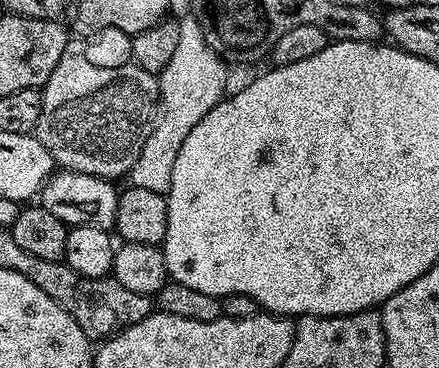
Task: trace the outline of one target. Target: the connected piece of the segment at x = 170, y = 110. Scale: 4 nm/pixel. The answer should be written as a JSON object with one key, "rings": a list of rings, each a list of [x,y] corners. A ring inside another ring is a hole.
{"rings":[[[187,16],[177,19],[180,28],[180,41],[172,60],[168,60],[168,68],[157,75],[158,105],[160,113],[154,123],[148,140],[144,140],[144,148],[131,168],[128,175],[129,185],[136,188],[149,188],[152,192],[169,194],[172,188],[172,167],[176,165],[176,155],[184,145],[188,132],[212,112],[217,102],[222,101],[226,90],[227,63],[204,40],[204,32],[200,28],[197,18]]]}

